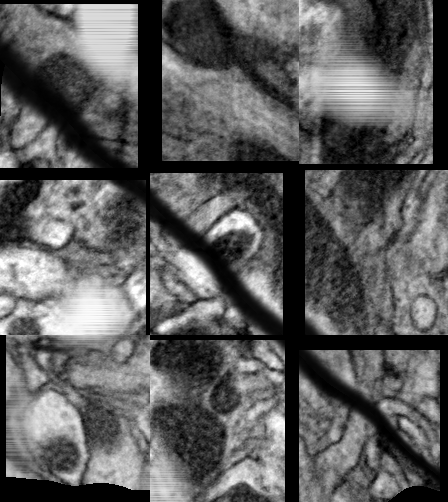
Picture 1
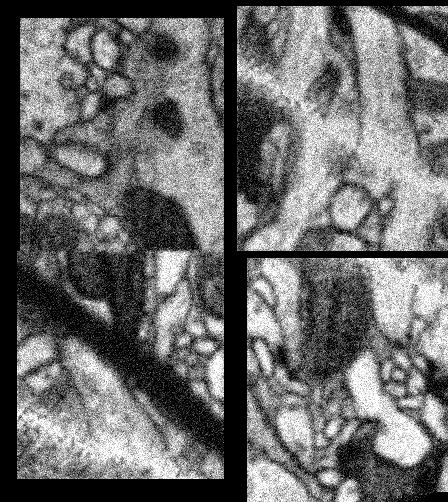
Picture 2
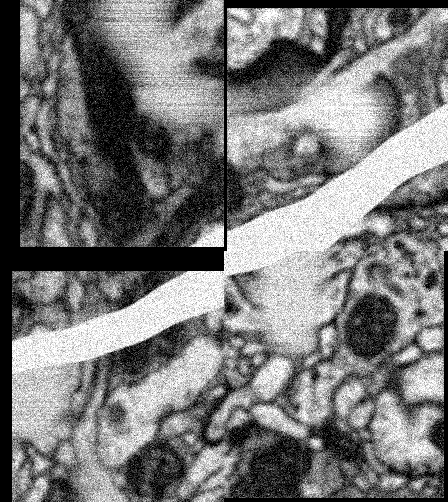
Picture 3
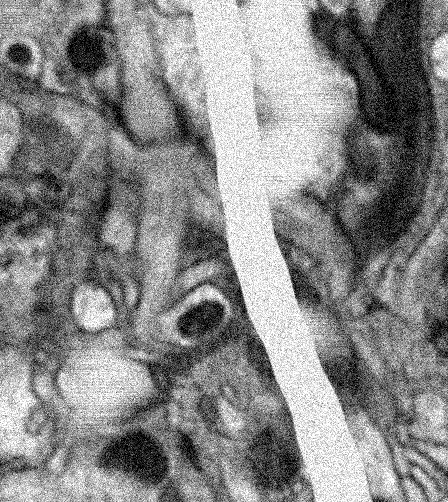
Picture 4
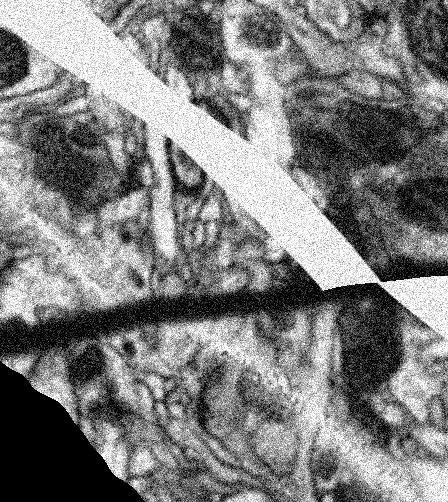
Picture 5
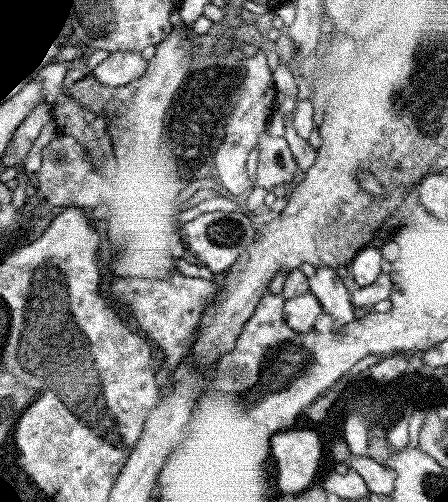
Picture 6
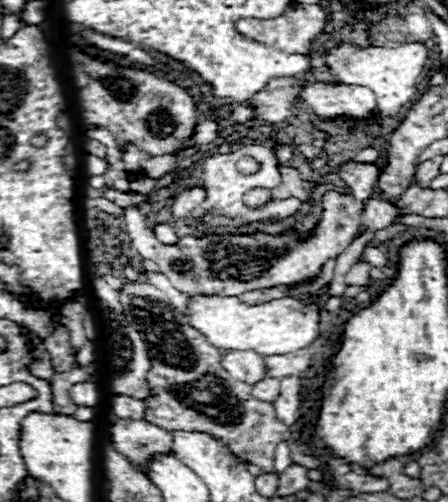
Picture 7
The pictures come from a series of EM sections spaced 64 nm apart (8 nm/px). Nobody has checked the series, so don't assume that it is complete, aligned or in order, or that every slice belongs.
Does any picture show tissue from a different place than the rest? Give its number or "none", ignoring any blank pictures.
7

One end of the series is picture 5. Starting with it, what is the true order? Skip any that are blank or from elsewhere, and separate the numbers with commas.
5, 3, 1, 4, 2, 6

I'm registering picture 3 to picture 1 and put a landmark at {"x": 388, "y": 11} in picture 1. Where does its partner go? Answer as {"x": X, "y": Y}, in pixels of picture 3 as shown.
{"x": 93, "y": 27}

